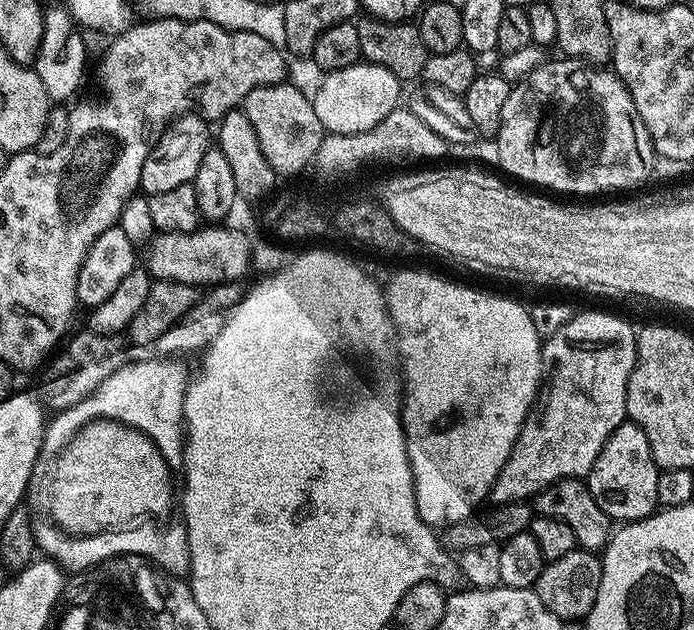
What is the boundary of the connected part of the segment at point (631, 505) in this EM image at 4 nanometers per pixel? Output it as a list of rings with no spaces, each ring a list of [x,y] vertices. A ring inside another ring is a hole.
[[[634,423],[619,424],[598,454],[594,466],[588,472],[586,483],[590,494],[598,502],[601,510],[613,522],[631,522],[641,520],[657,511],[658,478],[661,469],[656,467],[650,454],[650,442],[646,442],[646,434]]]

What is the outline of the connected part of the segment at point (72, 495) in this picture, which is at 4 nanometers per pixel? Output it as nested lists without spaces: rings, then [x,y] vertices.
[[[103,418],[89,421],[76,432],[75,436],[63,448],[59,449],[57,456],[60,457],[57,458],[56,465],[52,468],[52,493],[48,496],[48,508],[50,520],[59,520],[67,531],[69,529],[76,532],[108,531],[110,526],[122,527],[125,520],[131,519],[132,516],[139,516],[140,513],[160,512],[165,508],[165,504],[168,504],[168,487],[174,484],[173,469],[165,462],[163,451],[151,439],[144,432],[139,432],[136,428],[129,427],[128,424]]]

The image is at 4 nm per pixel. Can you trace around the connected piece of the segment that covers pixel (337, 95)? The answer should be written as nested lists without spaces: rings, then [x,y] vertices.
[[[361,62],[342,70],[329,72],[311,97],[314,114],[325,133],[358,134],[373,129],[386,115],[399,107],[402,82],[384,66]]]

